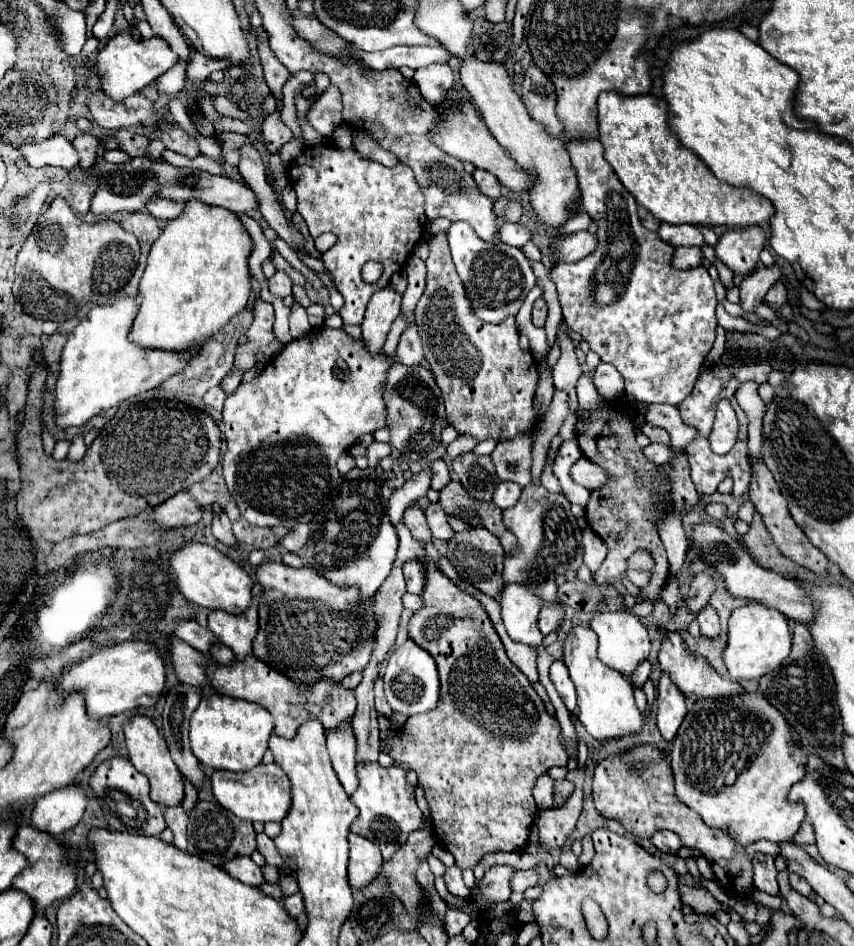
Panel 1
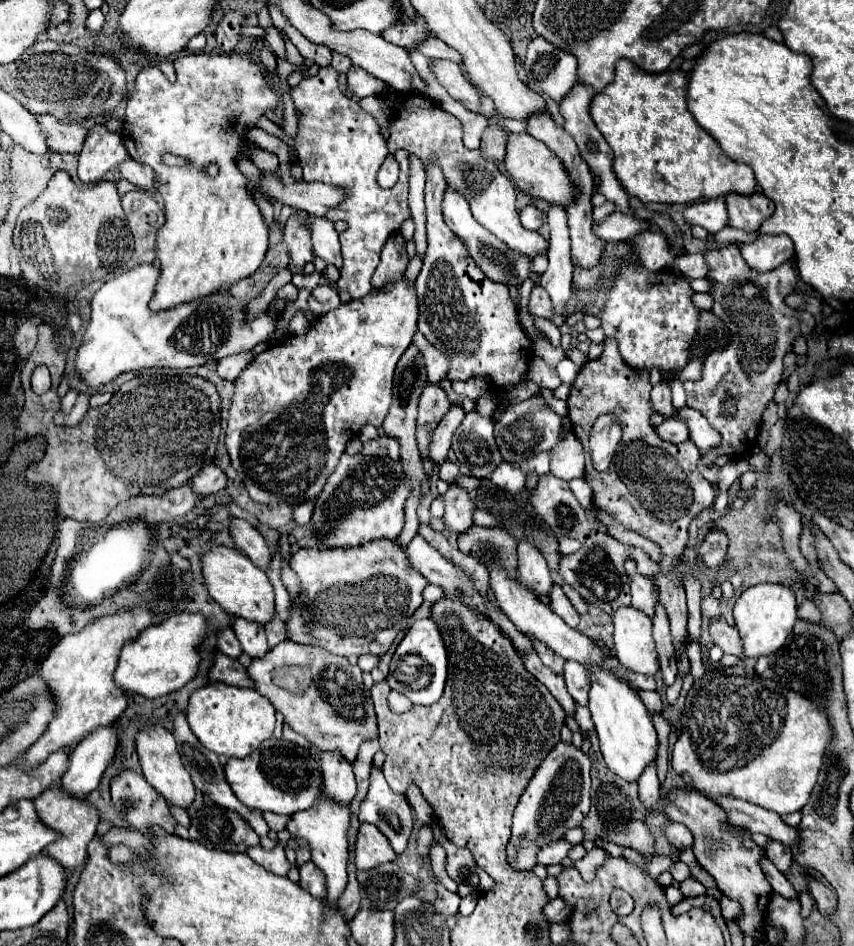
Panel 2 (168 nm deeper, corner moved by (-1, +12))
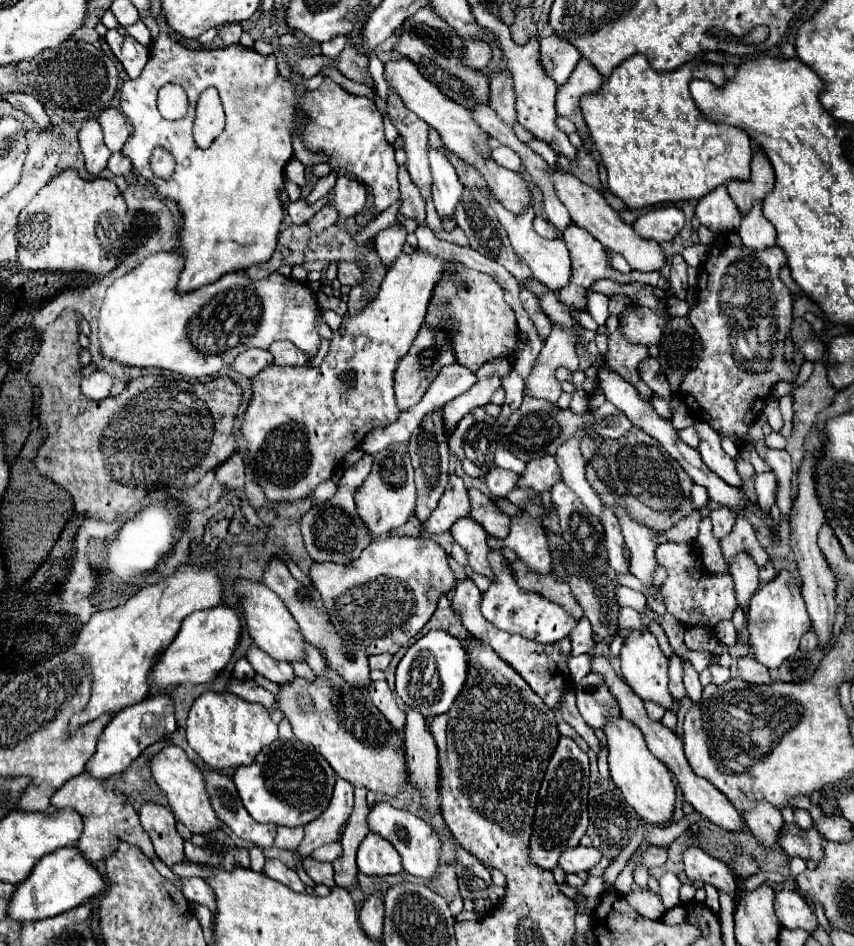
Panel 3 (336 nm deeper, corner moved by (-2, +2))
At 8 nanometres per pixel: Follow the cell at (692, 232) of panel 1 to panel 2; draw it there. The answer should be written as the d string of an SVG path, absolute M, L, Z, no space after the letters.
M723 199L693 203L685 209L685 221L689 225L701 225L709 233L717 233L727 225L727 207Z

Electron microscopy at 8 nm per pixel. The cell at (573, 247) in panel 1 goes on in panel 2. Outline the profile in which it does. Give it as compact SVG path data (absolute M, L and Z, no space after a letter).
M611 213L601 223L593 223L593 233L603 241L623 241L645 227L647 221L641 221L635 215Z

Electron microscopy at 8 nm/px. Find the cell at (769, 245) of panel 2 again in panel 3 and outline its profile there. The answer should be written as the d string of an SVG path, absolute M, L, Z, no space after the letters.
M754 203L752 209L742 217L738 233L742 243L752 251L762 251L776 245L776 231L772 223L762 215L762 203Z

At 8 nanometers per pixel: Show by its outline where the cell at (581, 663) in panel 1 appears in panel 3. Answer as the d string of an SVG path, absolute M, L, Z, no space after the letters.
M616 717L608 723L608 729L604 729L604 735L608 739L608 767L614 785L622 791L626 803L638 813L638 817L650 825L668 825L672 823L674 805L676 805L676 787L672 783L672 775L660 759L656 759L646 743L640 731L632 723L628 723L624 717Z

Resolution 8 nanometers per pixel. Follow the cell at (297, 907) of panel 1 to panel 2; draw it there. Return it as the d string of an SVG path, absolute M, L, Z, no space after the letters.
M305 863L299 867L299 873L301 873L301 879L299 879L299 885L303 889L307 889L313 897L317 899L323 899L325 897L325 885L323 885L323 873L319 873L319 869L315 869L315 865Z

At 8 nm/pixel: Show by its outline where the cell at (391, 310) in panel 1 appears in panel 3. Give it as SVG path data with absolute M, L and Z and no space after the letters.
M396 223L388 229L382 229L374 237L374 247L386 265L392 265L392 259L396 259L396 255L402 253L404 243L406 243L406 229L400 223Z

